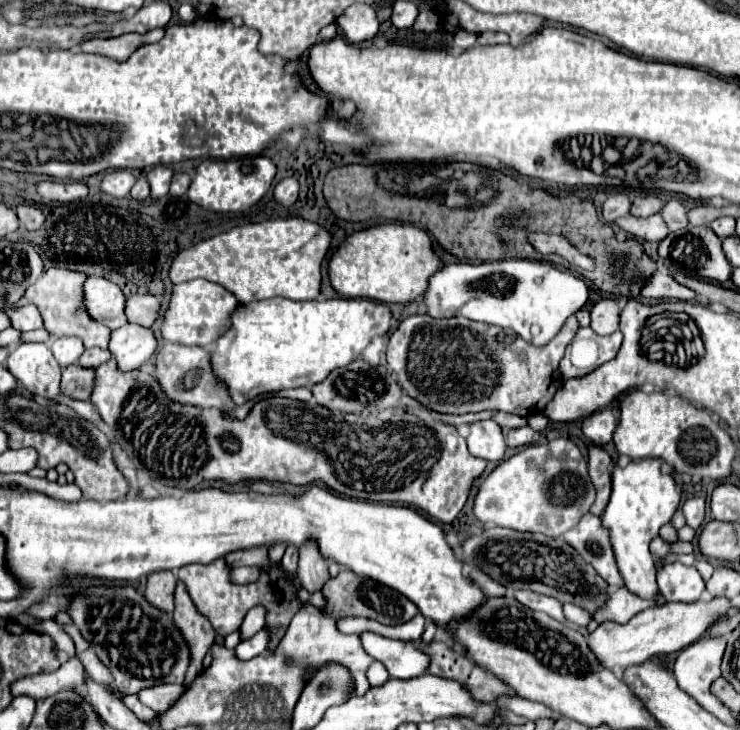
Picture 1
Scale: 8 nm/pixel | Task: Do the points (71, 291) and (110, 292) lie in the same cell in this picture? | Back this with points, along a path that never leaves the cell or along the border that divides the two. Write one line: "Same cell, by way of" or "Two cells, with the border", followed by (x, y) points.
Two cells, with the border (87, 277), (82, 285), (83, 310), (91, 318), (94, 318), (94, 321), (102, 322), (111, 330)

